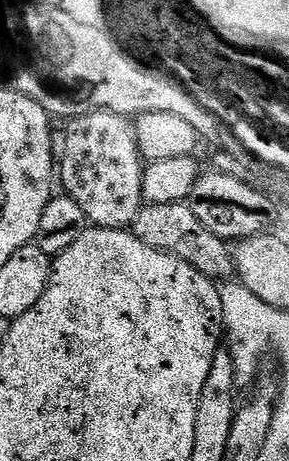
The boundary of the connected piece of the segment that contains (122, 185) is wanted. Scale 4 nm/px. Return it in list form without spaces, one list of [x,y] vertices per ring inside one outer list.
[[[84,114],[80,118],[73,118],[67,123],[68,135],[64,138],[64,159],[60,158],[58,162],[58,182],[62,188],[63,193],[70,198],[73,198],[82,208],[85,213],[87,221],[93,227],[103,228],[106,230],[128,230],[129,227],[141,217],[142,207],[144,202],[144,162],[146,163],[145,155],[140,155],[140,142],[136,139],[136,130],[132,127],[133,119],[122,114]]]

